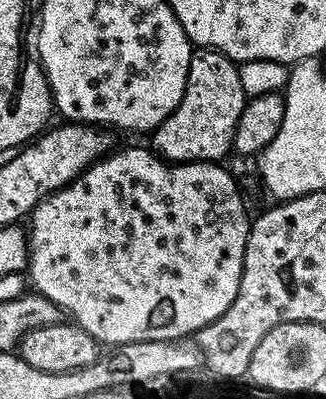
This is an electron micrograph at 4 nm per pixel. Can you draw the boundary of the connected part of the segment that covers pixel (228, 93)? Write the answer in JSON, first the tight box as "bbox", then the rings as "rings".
{"bbox":[149,47,246,163],"rings":[[[211,47],[197,48],[190,57],[184,97],[180,97],[180,105],[176,105],[172,114],[149,136],[149,146],[154,154],[167,163],[218,163],[226,154],[231,154],[236,121],[240,121],[240,113],[244,113],[246,100],[246,93],[240,83],[239,64],[228,56],[213,51]]]}

